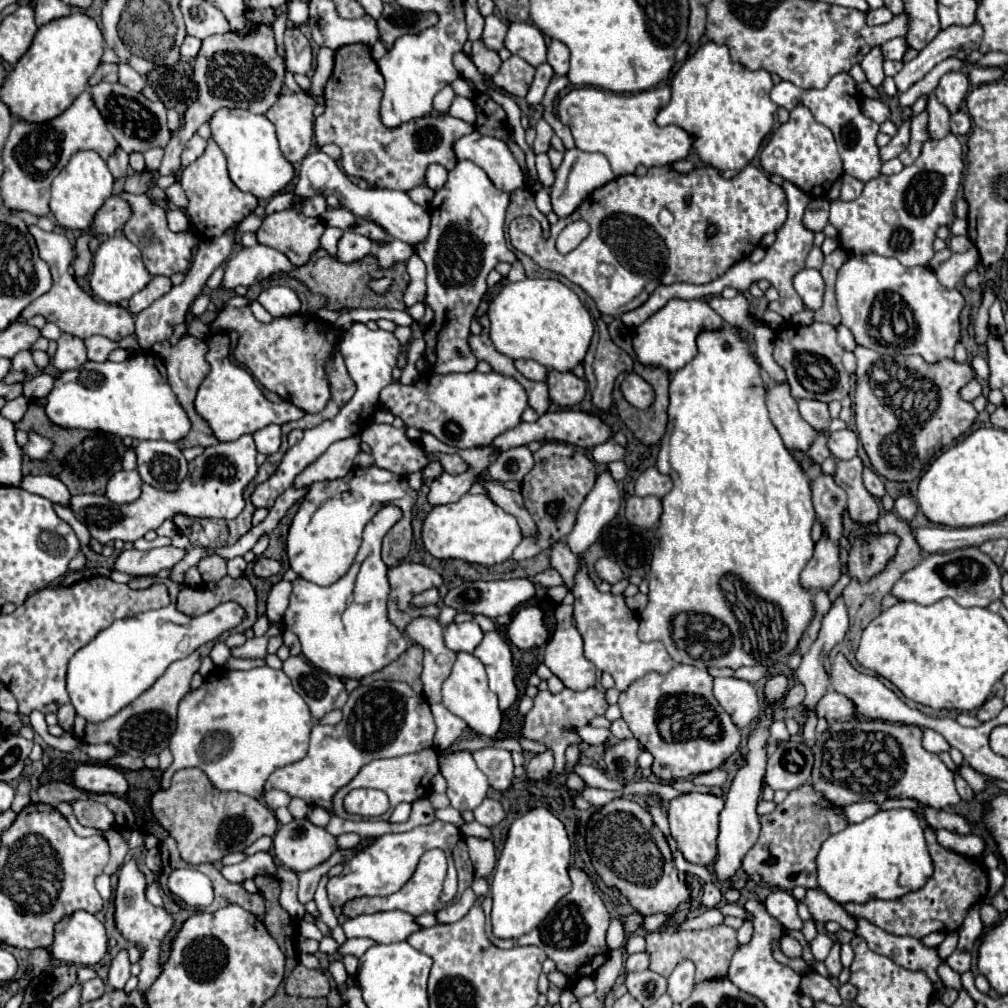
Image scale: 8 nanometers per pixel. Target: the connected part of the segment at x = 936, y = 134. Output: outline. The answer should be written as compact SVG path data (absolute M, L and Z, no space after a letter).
M932 94L928 98L928 106L926 106L926 112L928 112L928 124L926 124L926 130L930 134L932 140L940 140L944 138L948 132L950 132L950 112L944 104L940 104L936 100L936 96Z

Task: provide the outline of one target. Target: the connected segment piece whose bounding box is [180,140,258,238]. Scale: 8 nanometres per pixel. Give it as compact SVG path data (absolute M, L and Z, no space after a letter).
M208 140L206 152L192 164L182 170L180 184L188 196L186 214L194 226L196 236L200 238L216 238L228 230L232 230L238 222L242 222L250 212L256 210L258 200L252 194L244 194L234 186L226 172L224 152L216 146L214 140Z

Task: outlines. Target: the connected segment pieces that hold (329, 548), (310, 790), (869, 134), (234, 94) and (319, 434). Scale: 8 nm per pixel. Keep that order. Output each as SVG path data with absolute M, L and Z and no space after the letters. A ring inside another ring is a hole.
M368 466L368 468L356 468L354 474L350 472L346 478L332 480L332 482L316 482L300 510L296 512L290 532L288 532L288 560L290 568L304 580L314 582L318 586L330 586L336 580L340 580L352 566L354 556L358 552L358 546L362 542L362 530L368 524L368 520L380 510L380 506L386 506L392 502L394 506L400 506L404 510L404 516L400 522L392 526L392 530L387 533L382 542L382 560L388 567L400 564L400 560L408 554L410 542L412 542L412 508L416 504L416 490L410 488L406 476L392 474L390 470L378 468L378 466ZM314 488L324 488L324 498L318 502L312 498ZM346 496L358 496L354 500L346 500Z
M376 680L370 686L358 686L342 706L342 720L336 726L314 724L308 754L294 764L274 770L264 790L284 790L290 796L302 798L306 804L330 810L334 792L346 786L364 764L376 758L404 756L432 748L434 732L436 724L428 702L406 682Z
M836 74L824 90L804 90L802 104L810 108L816 122L828 126L836 138L838 152L844 162L844 172L858 178L860 182L868 182L880 176L880 148L876 144L878 124L866 118L860 110L860 92L856 90L856 82L848 74Z
M258 24L246 34L226 32L202 40L200 52L194 60L194 82L198 86L198 96L194 102L188 104L182 116L182 128L178 132L172 132L172 138L164 148L160 174L176 174L180 170L180 154L184 144L194 136L198 126L210 120L216 110L244 108L252 114L266 114L280 96L280 90L284 86L284 72L286 62L282 56L278 56L274 32L266 24Z
M352 324L348 330L342 332L342 338L340 338L340 352L344 356L344 362L346 362L346 368L348 368L348 374L352 376L352 380L356 382L356 392L352 396L352 400L342 406L342 410L330 418L330 420L324 420L322 424L318 424L316 428L308 428L304 430L304 438L292 446L276 474L272 478L268 478L264 484L260 484L254 494L252 494L252 502L256 508L272 508L274 500L292 486L294 482L294 476L298 472L302 472L310 462L314 462L320 454L326 452L326 448L330 444L334 444L336 440L344 440L344 438L350 438L350 436L358 436L372 420L376 408L380 406L380 390L386 388L390 382L392 382L392 368L396 364L396 358L400 354L400 342L398 338L392 334L392 332L386 332L386 330L370 330L366 324Z

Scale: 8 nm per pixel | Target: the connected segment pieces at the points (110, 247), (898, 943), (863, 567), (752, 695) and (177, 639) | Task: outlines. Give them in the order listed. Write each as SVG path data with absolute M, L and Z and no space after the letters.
M120 232L114 234L112 238L108 238L106 242L102 242L100 248L96 250L96 254L94 254L94 266L92 266L92 274L90 274L90 286L92 286L92 292L100 300L110 302L110 304L118 304L120 300L130 300L150 280L152 280L152 276L144 268L140 250L130 240L126 240Z
M858 920L856 932L868 942L868 946L876 954L892 958L892 962L896 962L898 966L904 966L906 970L924 970L924 974L928 974L934 986L934 998L940 998L944 994L946 986L938 976L938 966L944 960L940 958L938 948L928 948L918 938L888 934L886 930L880 930L878 926L866 920Z
M868 534L852 540L848 558L848 576L868 582L896 556L900 538L896 534Z
M714 678L714 696L720 706L732 716L738 728L754 722L760 716L760 704L756 688L738 678Z
M143 576L131 580L128 585L137 590L159 582L164 582L170 590L170 606L146 612L138 618L116 620L70 658L66 688L76 714L84 716L88 722L104 722L114 716L146 692L172 662L190 656L202 644L216 640L220 634L236 628L246 618L244 608L236 602L222 602L202 616L188 616L180 612L176 608L176 596L182 590L182 584L176 584L170 578Z

